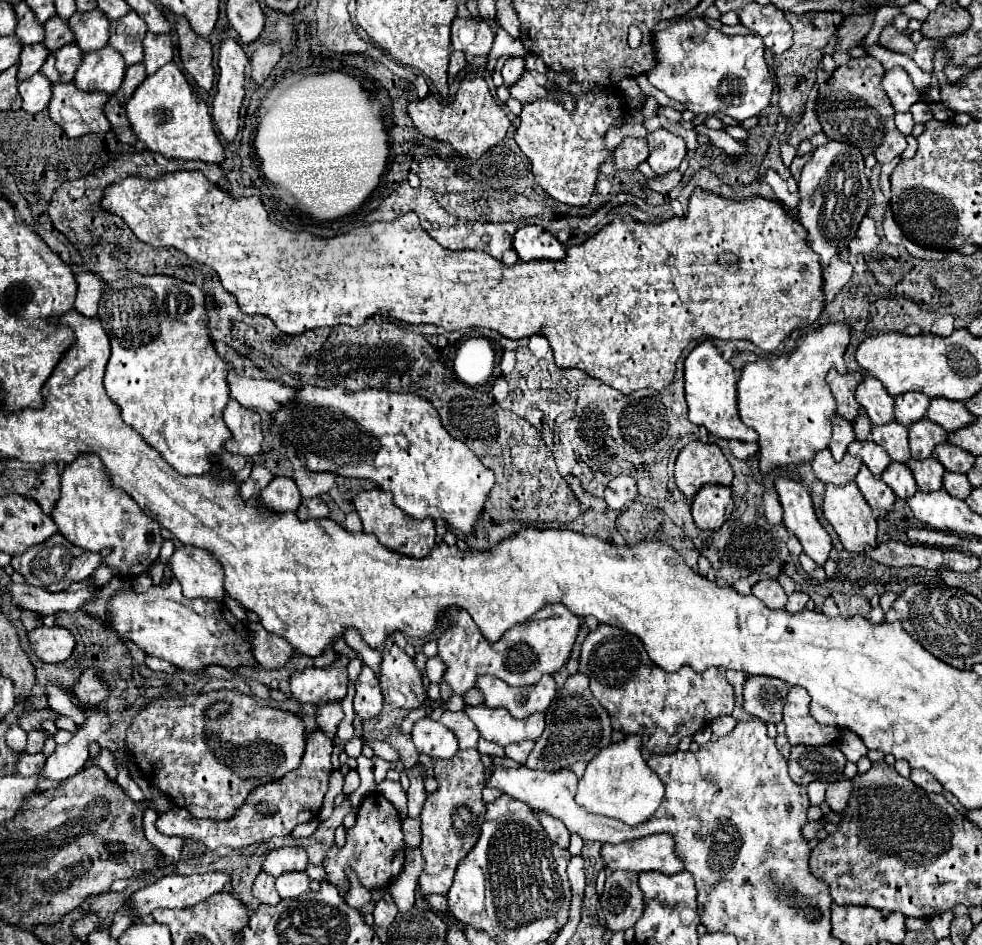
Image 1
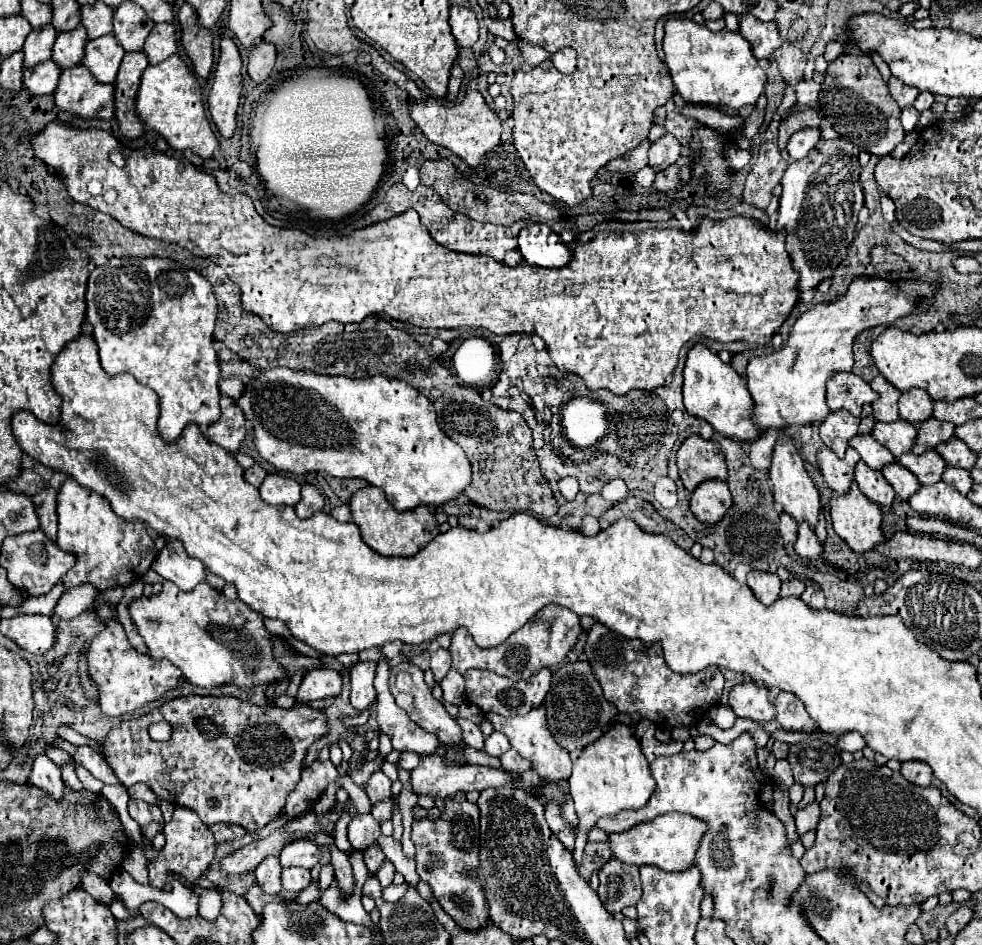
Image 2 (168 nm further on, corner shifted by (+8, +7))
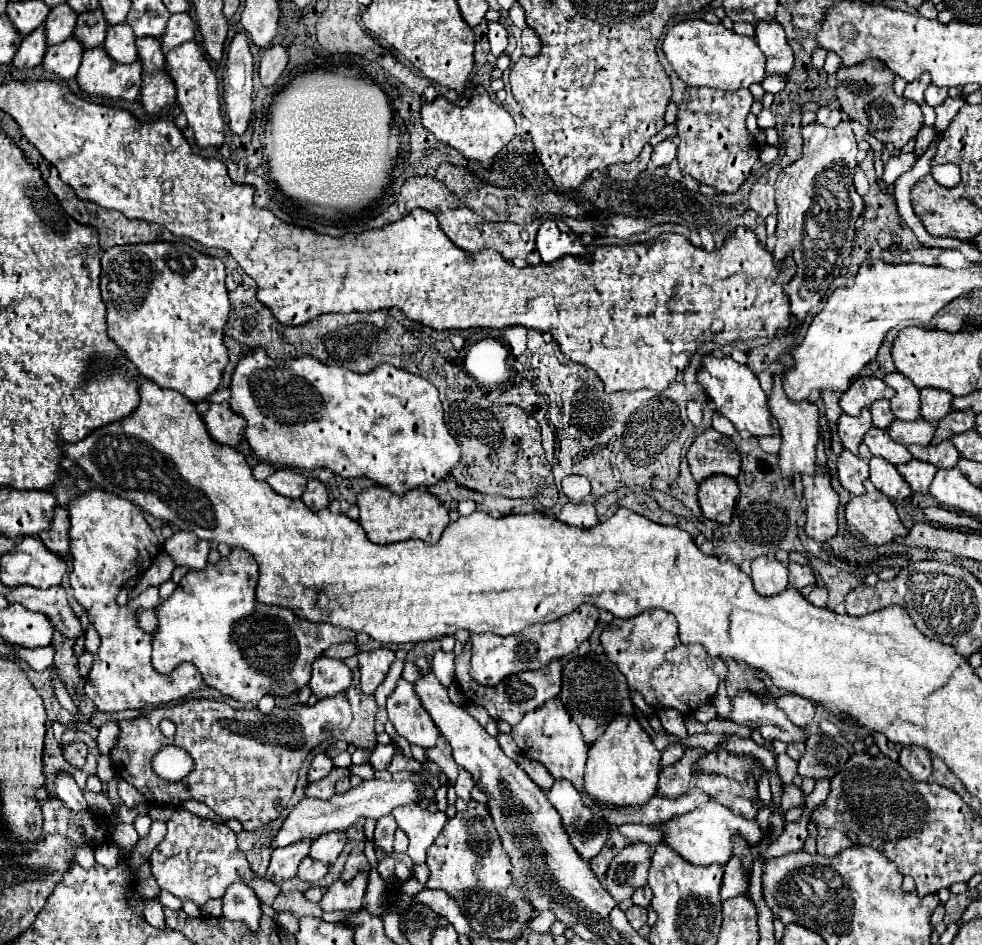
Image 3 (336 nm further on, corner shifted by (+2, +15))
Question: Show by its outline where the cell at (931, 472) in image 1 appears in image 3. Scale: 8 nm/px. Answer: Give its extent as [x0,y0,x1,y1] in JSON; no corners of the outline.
[907,440,961,468]

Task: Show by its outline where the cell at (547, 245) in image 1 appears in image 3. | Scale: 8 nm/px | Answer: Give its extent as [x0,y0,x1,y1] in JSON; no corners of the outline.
[537,220,587,262]

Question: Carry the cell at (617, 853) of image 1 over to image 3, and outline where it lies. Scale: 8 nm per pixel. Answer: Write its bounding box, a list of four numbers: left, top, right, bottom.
[661,800,771,866]

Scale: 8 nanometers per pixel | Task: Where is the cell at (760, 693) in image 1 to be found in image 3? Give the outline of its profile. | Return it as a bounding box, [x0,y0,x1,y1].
[729,692,807,744]

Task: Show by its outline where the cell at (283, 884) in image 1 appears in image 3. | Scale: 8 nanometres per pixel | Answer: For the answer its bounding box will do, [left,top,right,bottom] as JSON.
[297,858,329,882]

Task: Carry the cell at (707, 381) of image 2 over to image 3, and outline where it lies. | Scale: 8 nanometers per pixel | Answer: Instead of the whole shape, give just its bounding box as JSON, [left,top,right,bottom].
[699,354,779,436]

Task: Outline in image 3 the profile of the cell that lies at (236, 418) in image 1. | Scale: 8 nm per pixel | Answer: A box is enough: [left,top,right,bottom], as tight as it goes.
[203,402,245,448]

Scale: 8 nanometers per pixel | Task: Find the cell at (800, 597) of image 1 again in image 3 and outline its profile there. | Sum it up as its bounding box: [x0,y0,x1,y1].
[789,562,815,590]

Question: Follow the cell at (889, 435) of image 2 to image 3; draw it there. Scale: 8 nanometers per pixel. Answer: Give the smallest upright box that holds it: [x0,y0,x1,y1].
[889,420,935,446]

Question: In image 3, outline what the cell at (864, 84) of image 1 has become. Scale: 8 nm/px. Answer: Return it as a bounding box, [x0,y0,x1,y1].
[837,58,923,150]

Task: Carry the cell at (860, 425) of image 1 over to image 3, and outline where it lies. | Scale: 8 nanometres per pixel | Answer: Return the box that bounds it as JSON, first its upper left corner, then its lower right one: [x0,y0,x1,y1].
[871,400,895,428]

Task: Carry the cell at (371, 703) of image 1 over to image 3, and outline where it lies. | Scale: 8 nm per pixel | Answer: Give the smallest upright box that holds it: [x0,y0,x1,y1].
[357,648,395,694]

